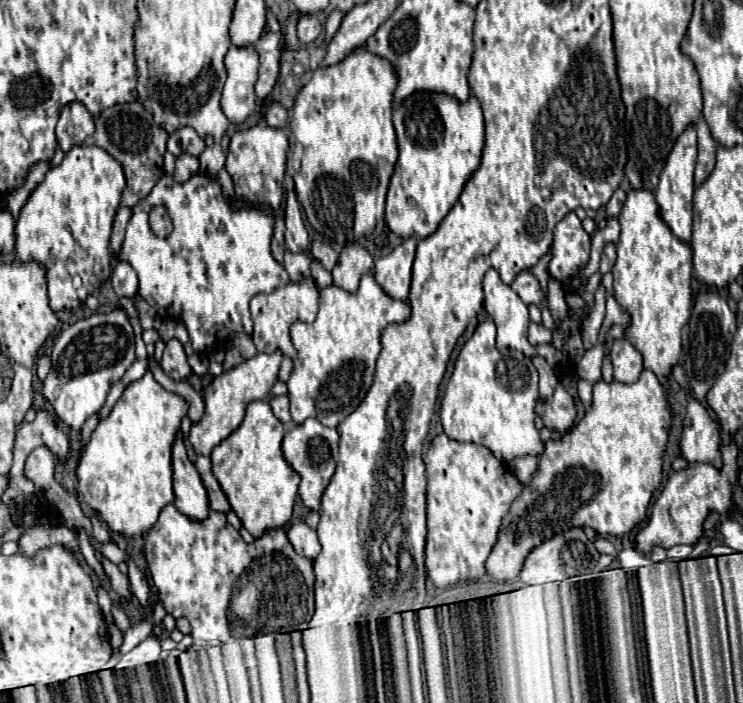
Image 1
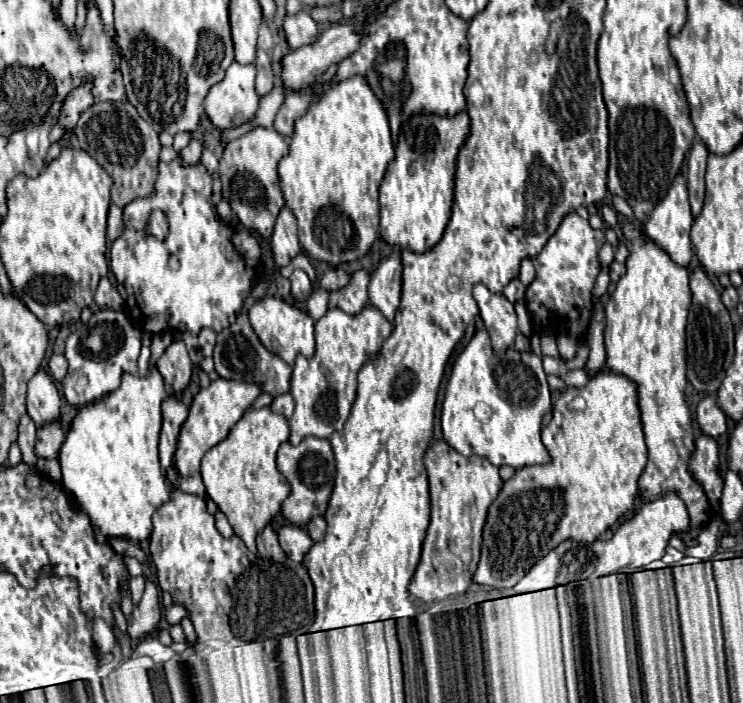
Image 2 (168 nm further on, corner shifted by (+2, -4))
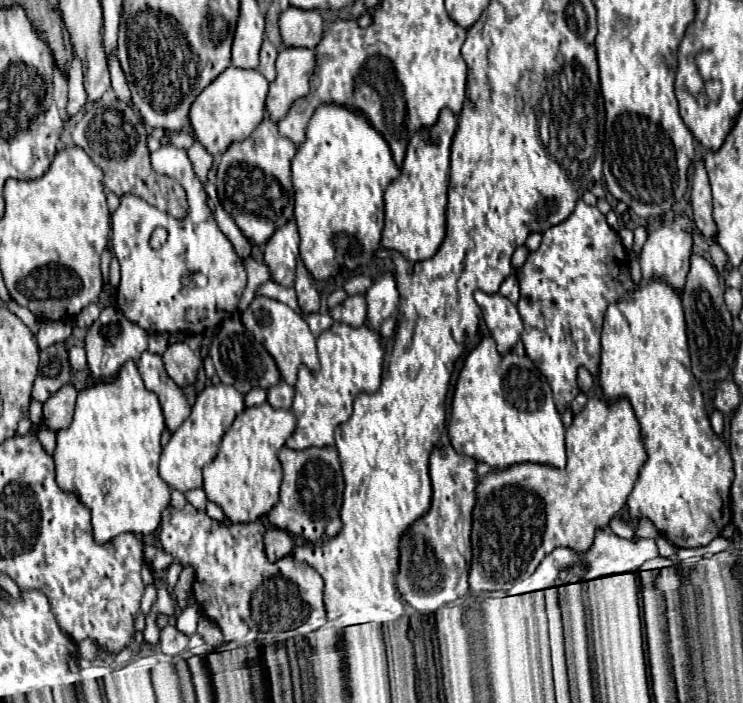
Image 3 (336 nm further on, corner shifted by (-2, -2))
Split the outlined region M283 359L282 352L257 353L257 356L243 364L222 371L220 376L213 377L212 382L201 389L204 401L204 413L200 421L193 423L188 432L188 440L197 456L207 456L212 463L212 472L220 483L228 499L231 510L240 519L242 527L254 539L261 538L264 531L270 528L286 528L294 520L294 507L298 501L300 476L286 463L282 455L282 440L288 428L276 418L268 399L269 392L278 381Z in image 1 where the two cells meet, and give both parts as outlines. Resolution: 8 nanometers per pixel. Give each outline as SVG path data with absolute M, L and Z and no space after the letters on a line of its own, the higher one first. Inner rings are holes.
M279 351L270 354L257 353L257 356L246 360L243 364L231 370L222 371L220 376L213 377L212 382L201 389L204 413L200 421L193 423L188 432L188 440L198 457L210 457L214 447L237 430L250 402L270 399L269 392L278 381L278 370L280 370L282 359L282 352Z
M268 400L250 402L244 418L230 436L214 447L209 460L212 472L242 527L254 539L270 528L286 528L294 520L300 476L282 455L282 440L288 428L276 418Z

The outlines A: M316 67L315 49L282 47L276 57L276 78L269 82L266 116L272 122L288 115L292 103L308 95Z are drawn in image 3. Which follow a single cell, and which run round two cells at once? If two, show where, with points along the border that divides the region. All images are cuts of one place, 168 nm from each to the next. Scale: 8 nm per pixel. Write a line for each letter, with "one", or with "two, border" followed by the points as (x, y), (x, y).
A: one

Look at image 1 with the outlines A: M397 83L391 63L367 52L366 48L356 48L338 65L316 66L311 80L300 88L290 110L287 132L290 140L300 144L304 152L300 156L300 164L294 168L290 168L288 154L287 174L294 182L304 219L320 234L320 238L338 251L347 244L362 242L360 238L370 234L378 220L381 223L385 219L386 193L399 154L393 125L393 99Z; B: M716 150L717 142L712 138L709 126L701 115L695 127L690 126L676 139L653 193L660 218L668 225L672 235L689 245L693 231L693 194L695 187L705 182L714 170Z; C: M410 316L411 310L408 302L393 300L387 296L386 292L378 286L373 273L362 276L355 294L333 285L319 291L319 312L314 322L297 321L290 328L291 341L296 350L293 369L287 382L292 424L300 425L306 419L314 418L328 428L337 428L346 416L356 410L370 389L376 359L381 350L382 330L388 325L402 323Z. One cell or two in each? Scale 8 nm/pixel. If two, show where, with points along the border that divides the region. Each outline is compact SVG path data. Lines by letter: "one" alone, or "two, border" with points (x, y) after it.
A: one
B: two, border (695, 127), (697, 157), (692, 179), (695, 186)
C: one

